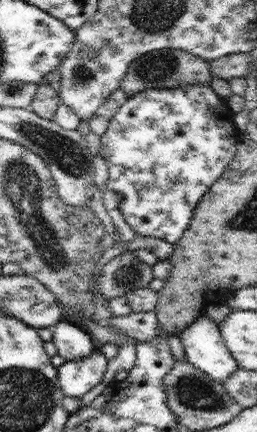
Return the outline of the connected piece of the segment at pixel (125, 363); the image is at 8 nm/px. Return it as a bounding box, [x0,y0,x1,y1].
[79,337,137,409]

